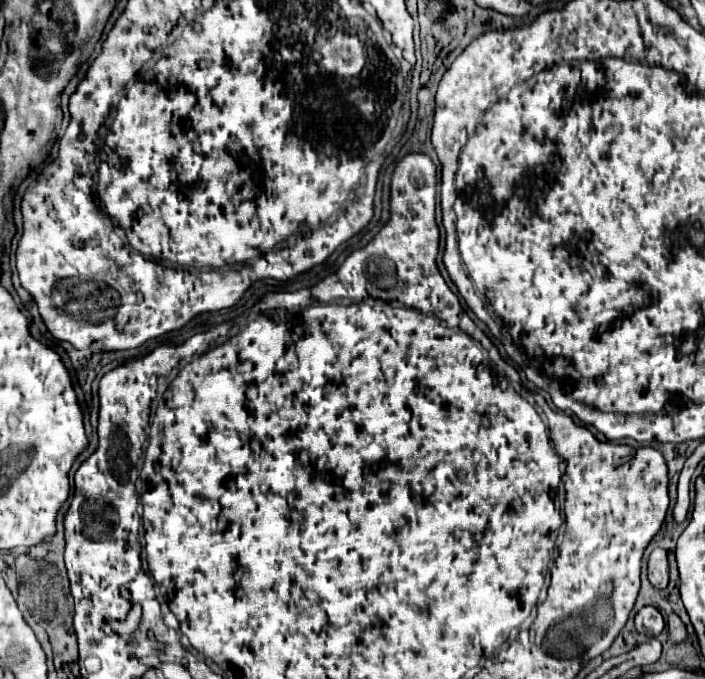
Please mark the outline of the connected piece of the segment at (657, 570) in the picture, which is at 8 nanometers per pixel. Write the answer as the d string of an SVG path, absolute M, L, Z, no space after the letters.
M664 549L652 551L648 559L648 579L656 589L668 587L668 553Z

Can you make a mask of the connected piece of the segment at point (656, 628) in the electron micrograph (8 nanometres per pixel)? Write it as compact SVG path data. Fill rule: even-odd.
M642 607L634 623L636 623L636 631L648 637L658 637L664 629L664 619L656 607Z

